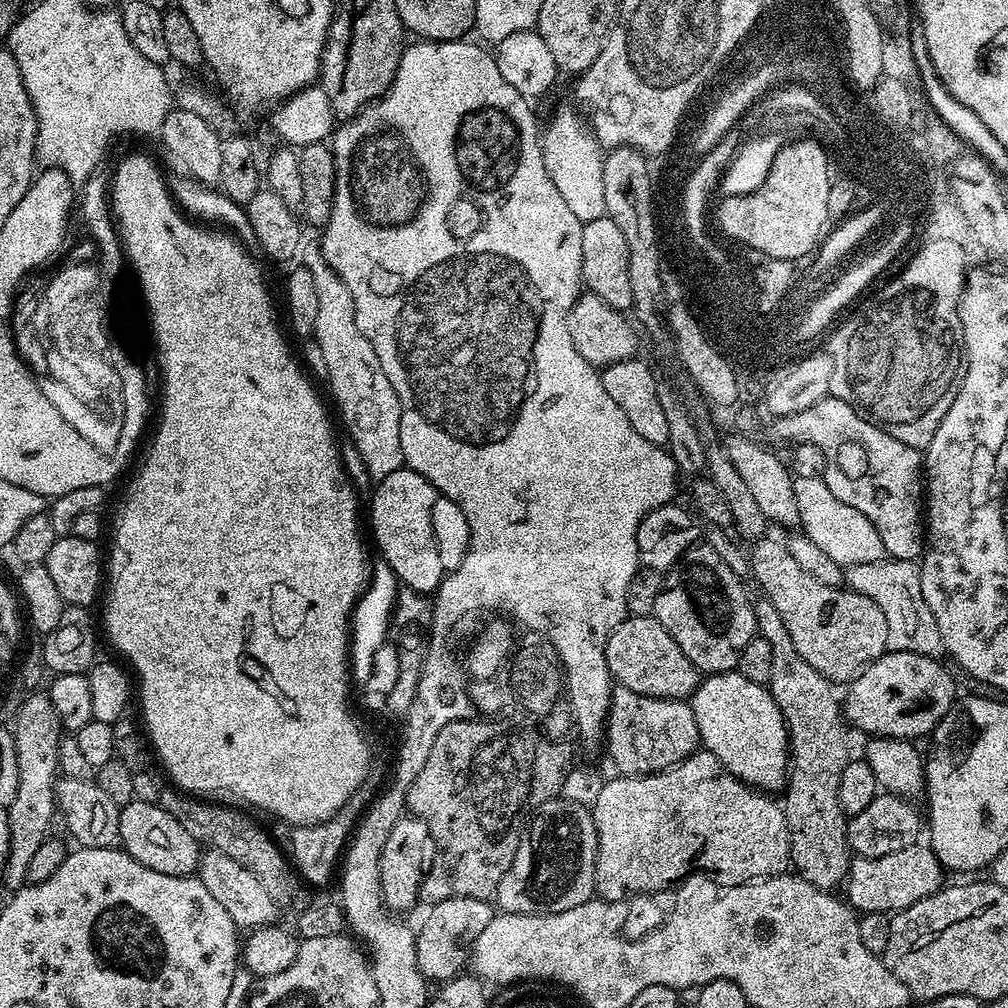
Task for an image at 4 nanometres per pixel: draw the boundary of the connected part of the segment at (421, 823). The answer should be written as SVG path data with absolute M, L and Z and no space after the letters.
M415 814L401 816L394 830L390 830L390 838L386 838L386 846L380 855L380 895L384 898L385 908L393 913L408 912L421 903L420 891L434 856L434 838L427 822Z

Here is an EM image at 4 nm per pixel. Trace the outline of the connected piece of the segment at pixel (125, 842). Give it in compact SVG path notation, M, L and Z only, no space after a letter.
M132 799L120 809L120 844L142 866L158 870L158 874L191 876L199 869L202 855L200 841L192 837L192 828L171 816L159 803Z

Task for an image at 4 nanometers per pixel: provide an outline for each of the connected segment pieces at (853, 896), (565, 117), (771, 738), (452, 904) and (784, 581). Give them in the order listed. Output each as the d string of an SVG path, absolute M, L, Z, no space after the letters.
M924 842L906 846L897 852L882 854L882 858L856 856L848 867L846 900L857 913L882 912L895 914L903 908L914 906L922 898L940 891L945 887L946 869L934 850Z
M575 107L572 108L560 108L553 114L548 128L546 124L543 129L542 147L550 182L554 182L558 194L562 194L562 202L570 206L574 218L583 222L606 213L606 190L602 190L605 153L585 117Z
M735 670L708 674L697 684L690 703L698 722L701 745L716 755L726 771L734 774L743 784L764 794L776 794L776 791L779 793L785 787L790 771L788 727L784 725L784 716L765 685L750 682L750 678L742 678L742 674Z
M452 897L433 903L427 910L428 917L421 922L420 932L418 928L415 933L416 961L420 972L429 982L454 980L465 971L475 940L493 918L493 905L488 900L474 897Z
M757 539L751 545L751 579L760 583L763 599L778 610L798 654L828 680L851 681L861 668L867 668L887 649L886 619L882 610L861 593L822 586L822 582L817 582L794 562L787 543L768 539Z

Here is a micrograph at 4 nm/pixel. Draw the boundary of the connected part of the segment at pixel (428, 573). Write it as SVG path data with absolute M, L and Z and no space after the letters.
M407 466L386 474L372 492L372 536L380 547L379 555L393 570L403 587L425 594L435 593L446 571L431 526L431 511L437 490L422 474Z

